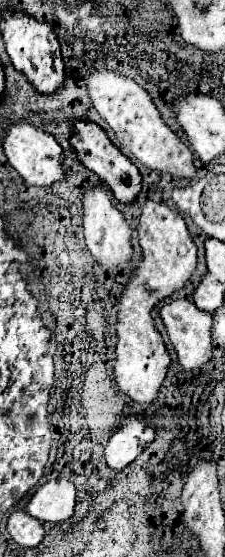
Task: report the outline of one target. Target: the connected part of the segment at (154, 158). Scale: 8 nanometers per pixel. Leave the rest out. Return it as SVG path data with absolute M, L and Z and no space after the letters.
M95 70L87 78L87 92L93 108L115 132L121 146L125 146L143 166L159 172L169 172L177 178L195 176L191 150L161 120L161 114L151 102L151 96L135 80L127 76L111 76L111 70Z

